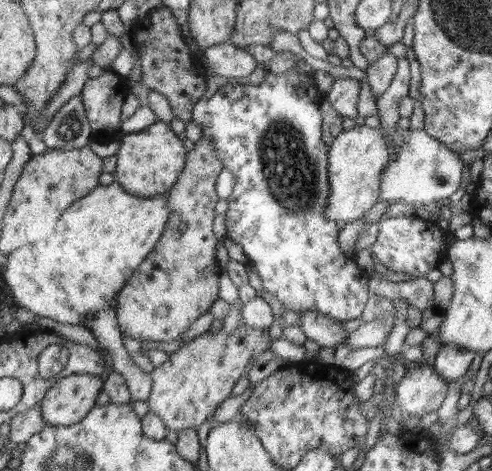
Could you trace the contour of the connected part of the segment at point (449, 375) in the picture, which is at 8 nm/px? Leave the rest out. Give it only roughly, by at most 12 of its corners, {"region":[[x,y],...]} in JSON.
{"region":[[440,347],[433,368],[446,381],[464,376],[475,352]]}

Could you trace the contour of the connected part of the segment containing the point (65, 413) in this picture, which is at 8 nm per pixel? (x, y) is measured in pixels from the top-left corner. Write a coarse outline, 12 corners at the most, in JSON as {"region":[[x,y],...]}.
{"region":[[74,373],[39,402],[46,426],[81,422],[103,390],[100,376]]}

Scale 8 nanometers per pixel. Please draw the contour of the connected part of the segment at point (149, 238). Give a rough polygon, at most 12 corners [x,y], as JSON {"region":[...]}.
{"region":[[99,184],[15,248],[18,307],[80,324],[133,401],[152,379],[115,313],[166,227],[167,194]]}

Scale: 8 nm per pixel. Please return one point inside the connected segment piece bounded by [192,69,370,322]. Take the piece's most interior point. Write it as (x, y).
(269, 137)

